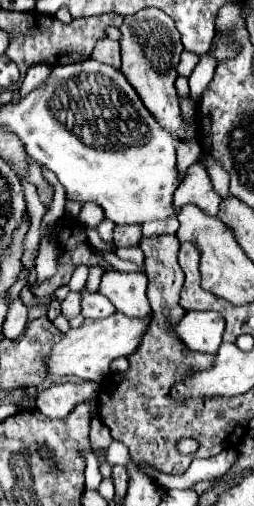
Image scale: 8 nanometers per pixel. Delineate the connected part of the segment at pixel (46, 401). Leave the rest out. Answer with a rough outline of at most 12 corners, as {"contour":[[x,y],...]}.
{"contour":[[99,383],[51,385],[37,391],[37,409],[67,417],[77,403],[97,397]]}

